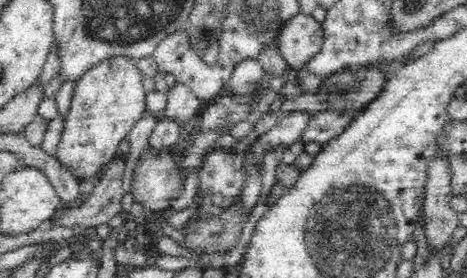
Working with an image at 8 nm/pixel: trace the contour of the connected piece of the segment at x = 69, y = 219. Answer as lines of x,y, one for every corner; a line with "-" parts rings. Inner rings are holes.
128,154
116,159
104,172
92,193
83,201
80,207
68,207
58,218
50,217
48,221
40,225
40,229
51,228
55,225
68,225
82,228
98,226
110,221
121,210
121,201
124,197
124,171
126,171
126,159

